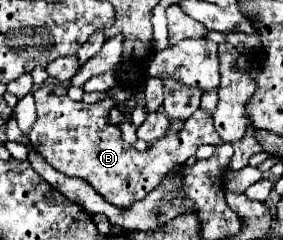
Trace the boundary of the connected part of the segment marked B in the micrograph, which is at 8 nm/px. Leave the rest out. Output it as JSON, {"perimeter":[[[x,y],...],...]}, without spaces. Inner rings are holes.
{"perimeter":[[[56,82],[42,84],[34,92],[34,98],[38,120],[30,128],[28,136],[32,148],[58,172],[84,178],[106,202],[122,208],[130,206],[134,200],[144,198],[166,178],[166,174],[194,156],[198,146],[222,142],[222,138],[214,130],[212,116],[198,110],[184,122],[180,134],[168,134],[154,142],[146,152],[138,152],[122,140],[120,128],[116,124],[110,124],[108,112],[114,108],[114,102],[110,98],[96,104],[72,102],[66,94],[66,86]]]}

